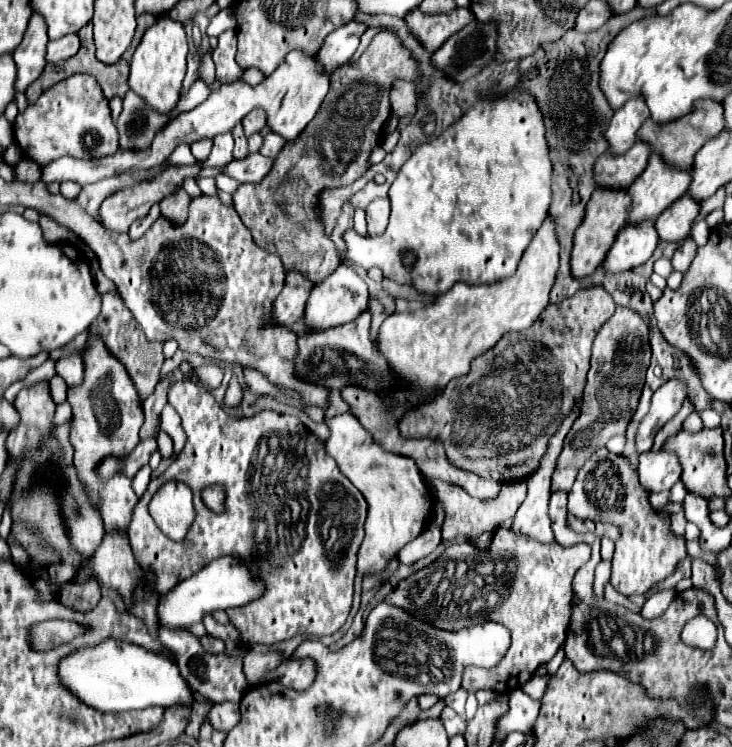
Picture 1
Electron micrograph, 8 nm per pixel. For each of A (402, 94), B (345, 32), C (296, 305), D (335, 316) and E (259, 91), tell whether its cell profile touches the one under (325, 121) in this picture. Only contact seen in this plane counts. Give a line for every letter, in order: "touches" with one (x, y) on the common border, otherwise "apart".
A: touches (391, 87)
B: touches (341, 67)
C: touches (302, 275)
D: touches (327, 275)
E: touches (315, 115)

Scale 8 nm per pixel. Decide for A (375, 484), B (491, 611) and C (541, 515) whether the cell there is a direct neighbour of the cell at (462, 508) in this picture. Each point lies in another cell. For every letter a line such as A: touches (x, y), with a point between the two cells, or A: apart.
A: touches (431, 489)
B: touches (499, 526)
C: touches (522, 502)

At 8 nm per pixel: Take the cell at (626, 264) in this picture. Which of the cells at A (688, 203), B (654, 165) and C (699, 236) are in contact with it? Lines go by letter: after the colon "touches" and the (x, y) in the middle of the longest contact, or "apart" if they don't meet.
A: touches (656, 230)
B: touches (640, 221)
C: apart

